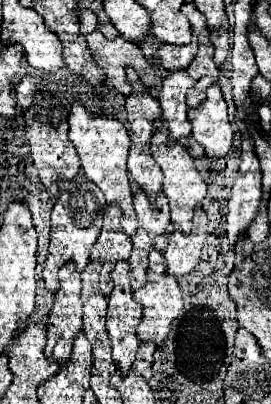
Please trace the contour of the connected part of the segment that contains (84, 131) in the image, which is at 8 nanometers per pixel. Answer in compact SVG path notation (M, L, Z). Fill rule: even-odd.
M74 102L70 108L70 118L68 118L70 130L68 138L76 146L76 152L82 160L82 170L84 174L104 192L106 202L116 202L122 208L122 228L128 236L136 234L136 212L132 208L132 186L128 179L128 168L126 168L126 158L130 150L130 136L126 128L114 118L114 116L104 116L104 114L92 114L84 108L84 104Z

